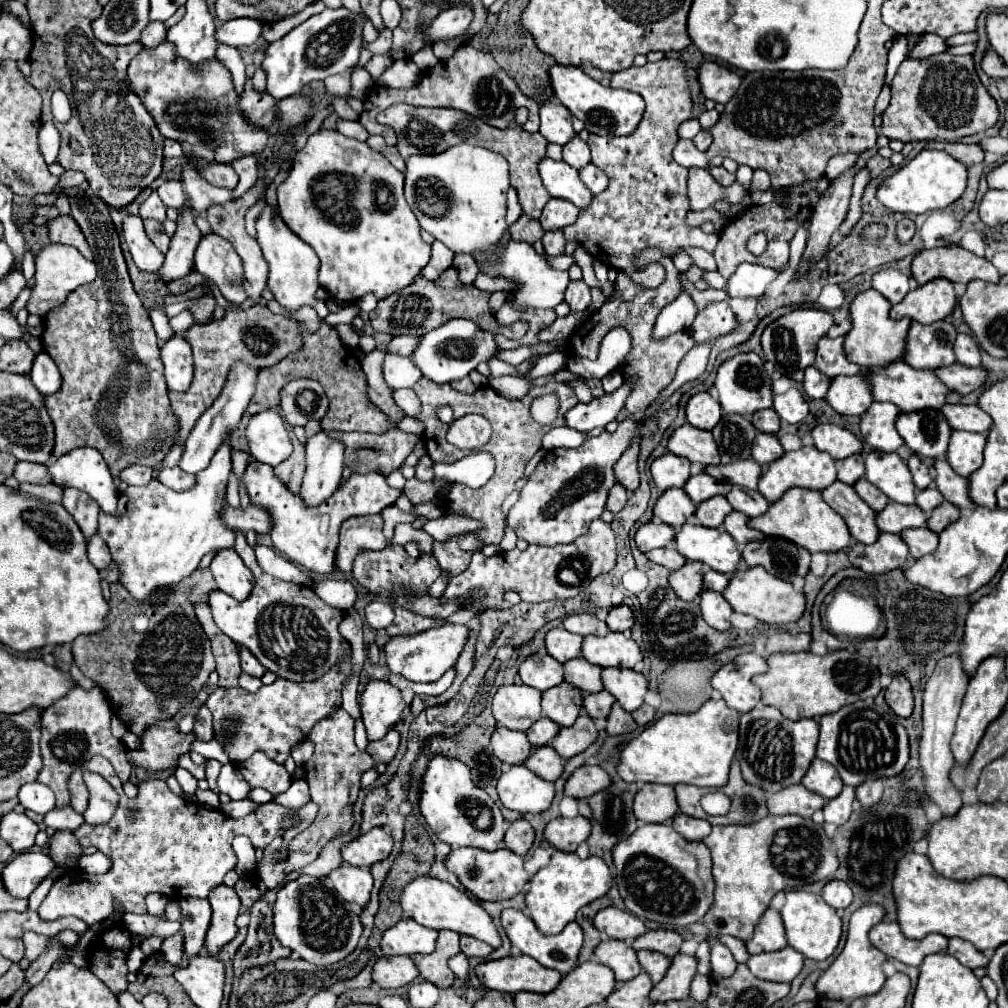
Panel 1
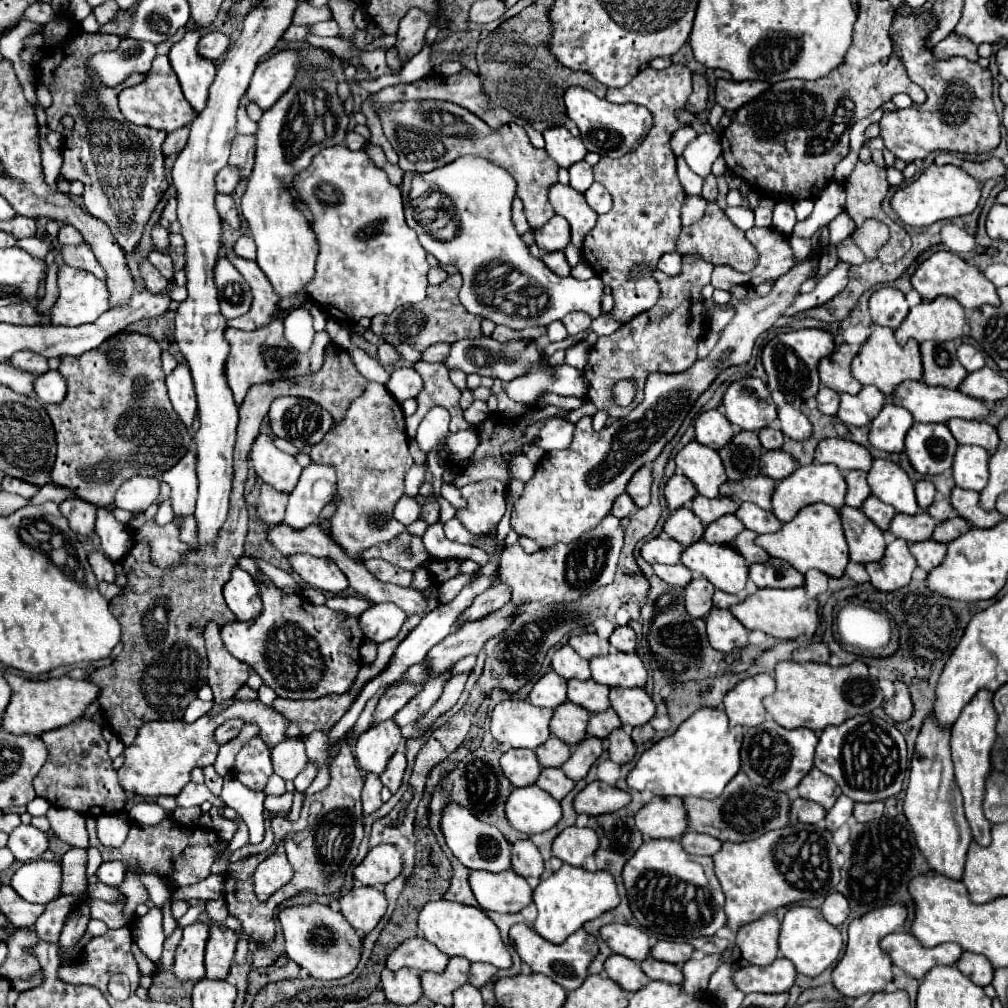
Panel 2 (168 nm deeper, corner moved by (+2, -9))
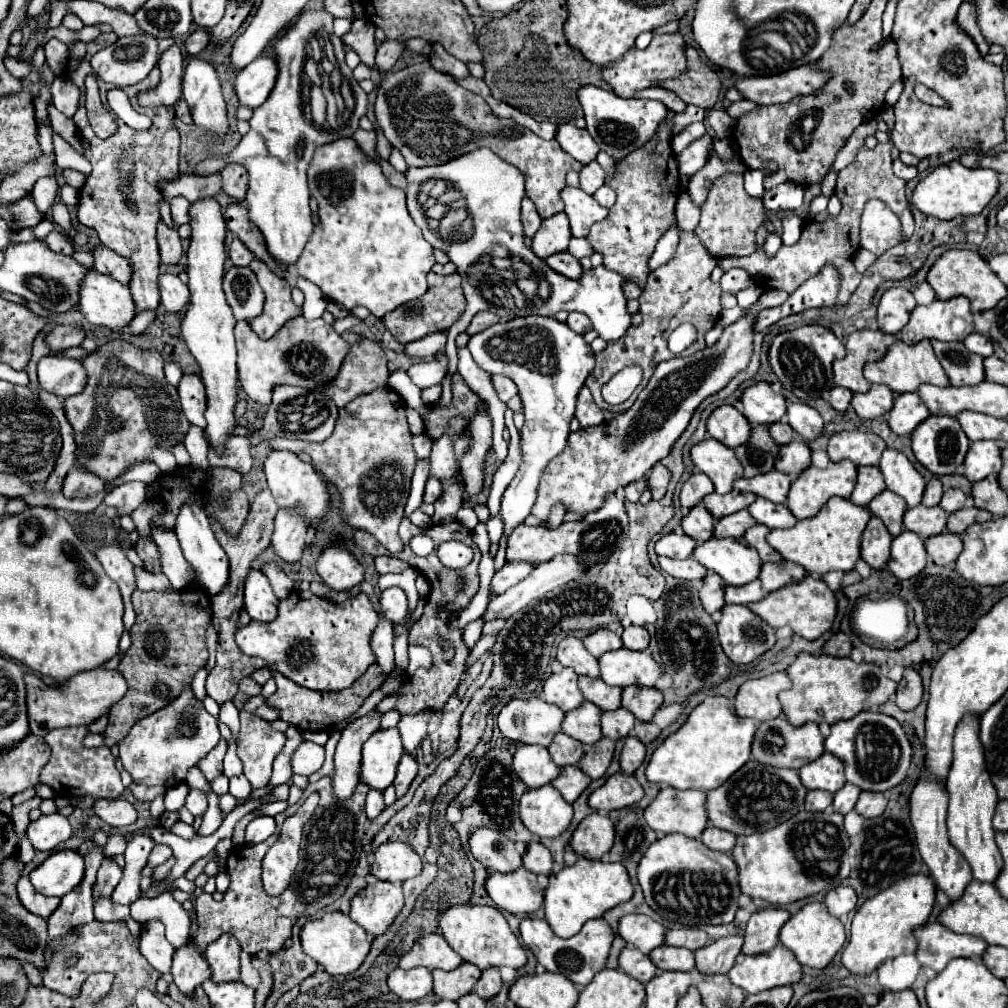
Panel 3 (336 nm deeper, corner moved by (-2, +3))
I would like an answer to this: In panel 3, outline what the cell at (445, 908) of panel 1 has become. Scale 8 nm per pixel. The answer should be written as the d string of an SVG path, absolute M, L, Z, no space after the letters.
M454 904L448 906L446 912L440 914L440 932L444 940L466 960L476 964L480 970L490 966L510 966L522 968L526 964L526 952L512 934L506 918L494 906L478 906L478 904Z

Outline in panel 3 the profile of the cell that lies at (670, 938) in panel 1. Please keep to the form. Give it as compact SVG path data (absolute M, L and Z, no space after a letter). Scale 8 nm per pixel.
M698 926L673 928L666 934L666 944L682 946L688 950L698 950L698 948L706 946L706 942L708 942L708 936L706 936L706 932L702 932L702 928Z

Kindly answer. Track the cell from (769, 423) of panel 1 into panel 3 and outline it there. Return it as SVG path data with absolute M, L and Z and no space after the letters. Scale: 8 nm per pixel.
M776 422L776 424L770 424L768 426L770 430L770 436L774 438L776 444L788 444L792 438L794 438L794 430L786 424L786 422Z

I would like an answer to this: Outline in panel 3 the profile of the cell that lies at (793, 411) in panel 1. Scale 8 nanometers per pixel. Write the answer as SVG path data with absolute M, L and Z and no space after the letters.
M794 402L788 406L786 420L806 440L818 438L822 434L822 428L824 428L824 420L818 414L818 410L808 406L808 404L802 404L802 402Z

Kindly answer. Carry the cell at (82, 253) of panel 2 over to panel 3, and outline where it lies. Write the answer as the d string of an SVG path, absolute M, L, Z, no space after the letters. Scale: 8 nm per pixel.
M102 244L94 246L90 252L94 256L94 270L98 270L102 274L108 274L122 284L130 282L130 266L128 266L126 258L120 258L114 250L110 250Z

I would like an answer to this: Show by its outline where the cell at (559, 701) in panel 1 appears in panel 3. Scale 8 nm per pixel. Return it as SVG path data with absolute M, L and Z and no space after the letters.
M582 702L578 710L570 710L564 714L562 732L580 740L582 744L594 744L602 738L600 732L600 714L602 710L590 702Z

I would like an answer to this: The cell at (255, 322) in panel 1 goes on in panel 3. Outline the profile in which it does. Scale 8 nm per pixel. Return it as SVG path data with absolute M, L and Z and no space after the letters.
M302 316L286 322L286 326L282 326L282 330L278 330L278 334L268 340L258 338L250 324L240 320L236 322L236 346L240 384L248 398L262 404L270 404L270 392L276 384L302 386L312 390L318 384L330 382L336 378L342 358L348 350L348 342L344 342L342 336L322 318L306 322Z

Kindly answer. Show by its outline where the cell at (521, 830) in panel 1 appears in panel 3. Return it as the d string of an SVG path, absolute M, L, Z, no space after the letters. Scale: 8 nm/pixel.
M530 842L522 860L524 868L528 868L534 874L552 874L552 854L542 842Z

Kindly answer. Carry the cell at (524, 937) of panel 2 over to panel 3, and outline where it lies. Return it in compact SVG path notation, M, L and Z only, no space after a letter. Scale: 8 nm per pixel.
M524 918L520 922L520 936L526 948L530 948L536 956L536 960L550 972L558 972L564 974L566 978L570 978L574 984L580 984L580 988L584 988L596 972L600 972L608 960L608 950L610 944L614 940L614 932L612 928L600 918L594 922L586 922L586 926L582 926L582 930L578 934L574 934L574 938L558 938L552 928L546 924L546 920L538 920L538 918Z

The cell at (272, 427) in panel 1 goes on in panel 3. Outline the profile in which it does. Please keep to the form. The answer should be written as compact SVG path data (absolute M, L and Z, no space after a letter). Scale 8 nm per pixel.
M272 450L264 460L264 472L268 478L268 488L272 490L272 496L280 508L294 506L300 502L312 526L318 526L322 522L328 510L328 488L326 488L326 480L312 468L312 464L302 462L290 450Z

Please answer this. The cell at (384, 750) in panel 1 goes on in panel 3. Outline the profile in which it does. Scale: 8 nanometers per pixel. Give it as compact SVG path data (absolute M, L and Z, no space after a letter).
M404 754L400 764L398 764L398 770L396 770L396 778L394 778L394 786L396 786L396 798L402 798L410 786L410 782L414 780L418 772L418 764L416 760L410 756L410 754Z

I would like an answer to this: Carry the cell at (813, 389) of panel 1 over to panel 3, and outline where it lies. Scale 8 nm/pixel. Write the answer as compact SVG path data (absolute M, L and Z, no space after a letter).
M834 386L834 388L828 392L828 402L830 402L830 406L832 406L834 410L838 410L838 412L846 410L846 408L850 406L850 400L852 400L852 392L846 390L846 388L842 388L842 386Z

